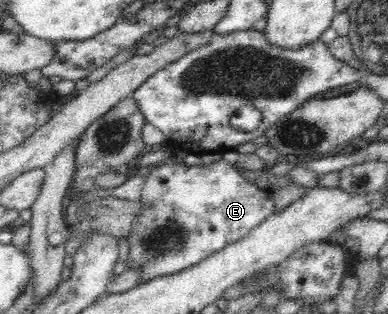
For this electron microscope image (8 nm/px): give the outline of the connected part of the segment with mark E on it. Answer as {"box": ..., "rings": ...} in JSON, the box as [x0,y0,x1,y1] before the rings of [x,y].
{"box":[126,158,275,282],"rings":[[[220,158],[218,161],[212,161],[209,165],[204,166],[186,166],[186,164],[180,164],[177,162],[171,162],[170,160],[153,166],[152,168],[145,171],[146,180],[145,185],[142,189],[141,196],[138,201],[144,202],[144,211],[140,212],[135,217],[135,222],[133,223],[133,228],[131,231],[131,236],[129,237],[128,243],[130,245],[130,255],[126,267],[139,267],[142,272],[141,281],[146,282],[149,279],[154,279],[154,277],[160,277],[163,275],[172,275],[172,273],[178,273],[182,269],[192,267],[196,263],[200,263],[203,259],[206,259],[208,255],[220,251],[226,245],[234,243],[239,239],[242,239],[244,235],[248,235],[249,231],[252,231],[260,223],[264,221],[268,215],[275,212],[275,203],[273,199],[273,192],[260,189],[258,185],[247,181],[244,176],[240,174],[226,159]]]}

